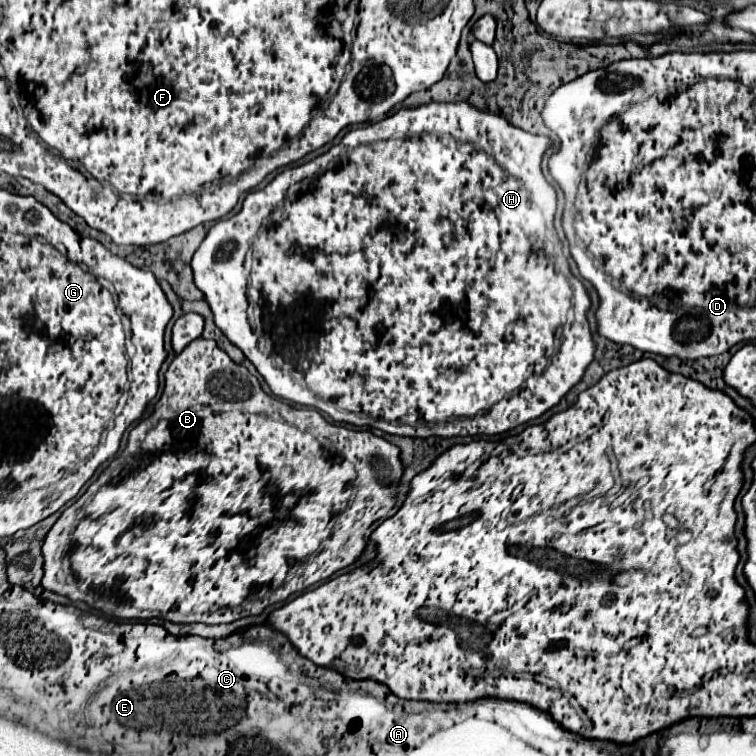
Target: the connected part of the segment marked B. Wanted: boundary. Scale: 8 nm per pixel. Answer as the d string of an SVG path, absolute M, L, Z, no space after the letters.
M198 337L192 343L188 343L182 349L182 353L178 353L176 359L170 363L164 377L166 377L166 387L162 391L162 397L156 403L154 413L136 427L136 433L130 435L132 439L126 453L116 457L104 469L104 473L88 487L88 491L60 515L58 523L52 527L50 535L46 537L42 547L44 589L50 589L60 595L68 595L72 601L82 599L102 611L108 611L114 617L124 617L124 619L162 617L172 623L206 623L206 625L232 623L240 617L260 615L268 605L276 601L284 601L292 593L300 593L310 585L328 579L334 571L352 565L364 549L366 529L374 521L392 515L390 511L392 499L398 493L398 481L402 477L400 449L396 445L368 431L356 431L344 425L328 423L314 409L294 407L272 395L266 395L264 389L260 387L258 377L254 377L246 367L234 363L226 355L226 351L220 349L212 339Z

